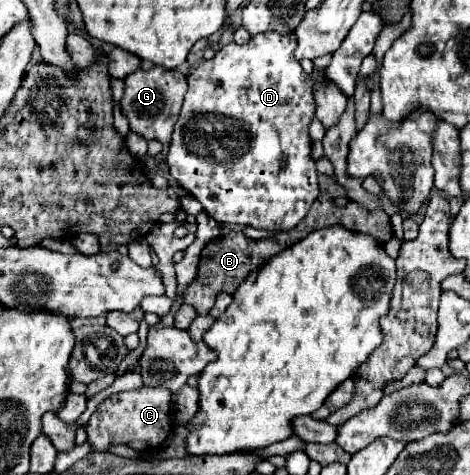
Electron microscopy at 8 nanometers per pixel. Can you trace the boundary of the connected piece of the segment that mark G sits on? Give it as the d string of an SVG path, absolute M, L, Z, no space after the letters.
M152 67L148 71L138 69L136 73L130 73L124 79L124 83L126 83L126 91L124 91L120 105L122 105L122 113L130 121L130 129L144 135L148 141L158 139L162 143L168 143L172 137L174 123L180 113L180 105L184 101L186 89L188 89L186 77L176 69Z

